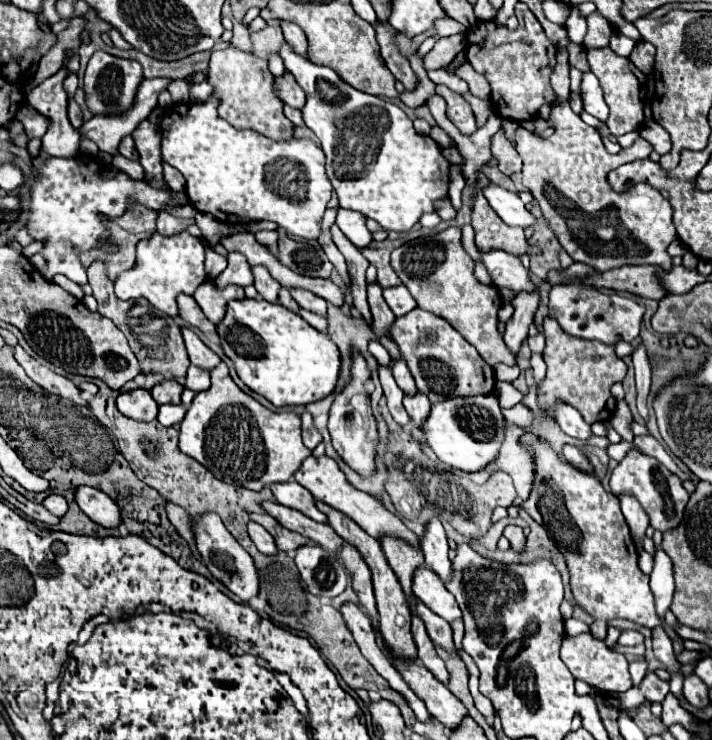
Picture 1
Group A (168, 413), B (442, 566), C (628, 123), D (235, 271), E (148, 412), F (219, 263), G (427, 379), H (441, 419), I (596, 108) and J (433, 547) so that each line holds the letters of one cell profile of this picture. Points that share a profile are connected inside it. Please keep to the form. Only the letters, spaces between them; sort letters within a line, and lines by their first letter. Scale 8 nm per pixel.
A
B J
C
D
E
F
G
H
I

